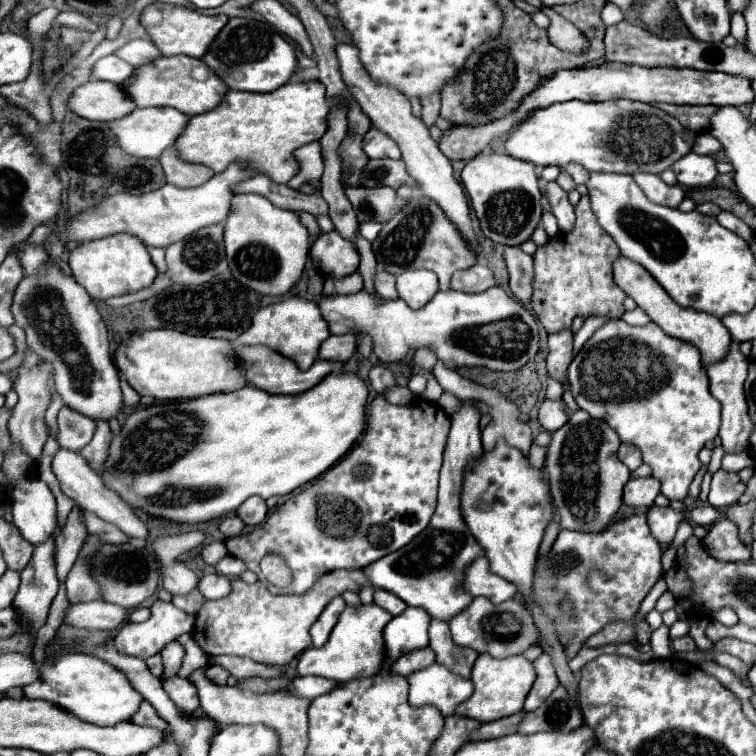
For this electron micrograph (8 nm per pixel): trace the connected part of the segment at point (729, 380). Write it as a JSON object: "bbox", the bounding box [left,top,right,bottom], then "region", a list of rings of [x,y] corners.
{"bbox":[706,339,752,451],"region":[[[732,339],[728,355],[706,367],[708,377],[710,377],[710,391],[722,403],[720,439],[722,439],[724,451],[746,451],[748,449],[748,437],[750,437],[750,431],[752,431],[752,421],[748,417],[746,399],[744,399],[744,381],[746,381],[748,365],[750,365],[748,359],[740,351],[740,343]]]}

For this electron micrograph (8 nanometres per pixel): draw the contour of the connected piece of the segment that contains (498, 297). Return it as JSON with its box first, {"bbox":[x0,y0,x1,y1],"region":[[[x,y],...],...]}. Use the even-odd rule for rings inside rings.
{"bbox":[318,287,538,371],"region":[[[490,287],[484,293],[462,293],[454,289],[438,291],[432,301],[416,311],[402,299],[384,299],[366,289],[352,295],[322,295],[318,307],[328,321],[332,335],[368,335],[376,357],[382,363],[398,363],[408,351],[428,347],[438,361],[452,363],[454,367],[516,371],[538,351],[538,323],[534,315],[502,287]]]}

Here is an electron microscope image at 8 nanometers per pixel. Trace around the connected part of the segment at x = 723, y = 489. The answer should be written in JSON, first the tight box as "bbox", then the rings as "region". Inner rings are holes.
{"bbox":[708,469,746,509],"region":[[[720,469],[712,477],[708,503],[718,509],[730,507],[738,501],[738,497],[744,493],[744,489],[746,489],[746,483],[742,483],[736,473],[728,473],[728,471]]]}

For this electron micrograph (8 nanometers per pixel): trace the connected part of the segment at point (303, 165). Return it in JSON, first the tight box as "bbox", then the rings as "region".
{"bbox":[288,141,322,189],"region":[[[318,141],[300,147],[296,151],[296,159],[300,161],[300,171],[289,181],[288,185],[291,188],[298,189],[322,177],[322,157]]]}

